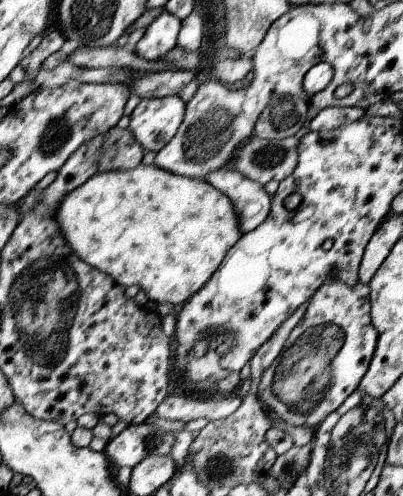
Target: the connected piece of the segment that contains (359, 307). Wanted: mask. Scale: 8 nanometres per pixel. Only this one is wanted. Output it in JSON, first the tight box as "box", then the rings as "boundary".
{"box":[257,274,378,430],"boundary":[[[328,274],[328,276],[326,276],[326,282],[314,292],[312,298],[308,301],[308,308],[306,308],[302,320],[296,324],[292,329],[292,332],[288,335],[288,340],[284,343],[282,352],[280,352],[278,358],[276,358],[274,362],[270,363],[268,370],[264,370],[264,374],[262,374],[262,378],[260,378],[257,396],[269,414],[274,417],[278,416],[279,419],[284,420],[284,422],[289,423],[292,426],[303,426],[303,428],[312,428],[316,430],[319,424],[329,414],[332,414],[337,408],[340,408],[342,403],[348,398],[348,395],[352,394],[358,388],[360,381],[364,378],[364,374],[366,374],[366,371],[370,366],[378,342],[378,331],[371,321],[371,302],[369,292],[369,284],[362,284],[362,282],[358,281],[353,287],[351,287],[344,284],[344,282],[340,282],[340,280],[336,280],[334,274]]]}

